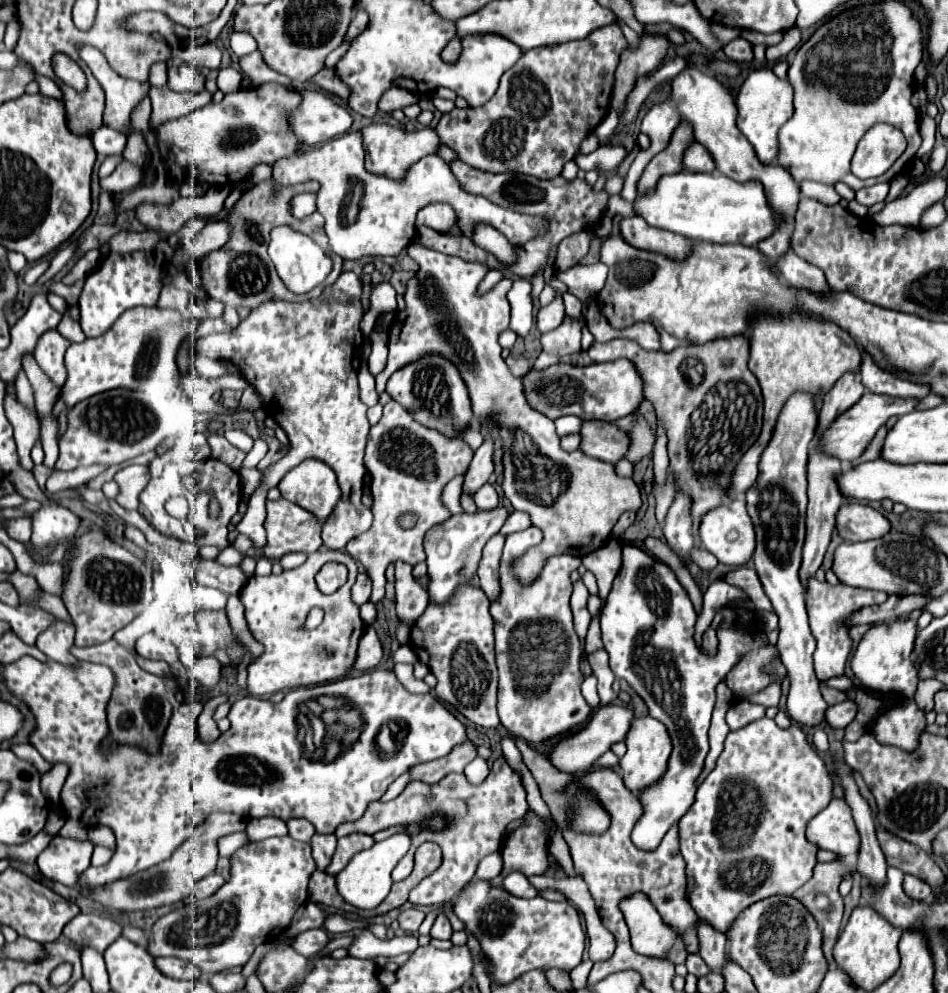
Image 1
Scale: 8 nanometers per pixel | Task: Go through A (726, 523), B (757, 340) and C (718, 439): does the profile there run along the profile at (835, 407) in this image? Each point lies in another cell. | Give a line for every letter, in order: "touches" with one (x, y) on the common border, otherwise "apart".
A: apart
B: touches (837, 380)
C: apart

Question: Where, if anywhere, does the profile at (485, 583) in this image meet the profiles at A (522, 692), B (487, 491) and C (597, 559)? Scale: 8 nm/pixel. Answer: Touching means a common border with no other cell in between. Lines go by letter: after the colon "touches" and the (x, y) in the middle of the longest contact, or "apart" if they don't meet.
A: touches (498, 570)
B: apart
C: apart

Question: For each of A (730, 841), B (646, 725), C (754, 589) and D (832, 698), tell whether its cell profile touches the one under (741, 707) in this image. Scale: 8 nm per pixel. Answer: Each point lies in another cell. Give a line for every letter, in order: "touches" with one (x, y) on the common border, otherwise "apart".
A: touches (747, 724)
B: apart
C: apart
D: apart

